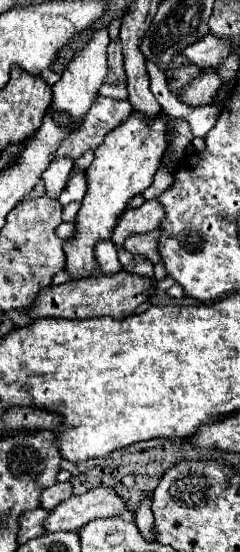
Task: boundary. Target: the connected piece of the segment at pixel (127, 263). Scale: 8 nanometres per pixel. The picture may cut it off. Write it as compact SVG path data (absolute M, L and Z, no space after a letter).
M120 247L118 249L118 261L122 265L122 271L126 271L126 273L136 273L136 275L142 275L142 277L152 277L154 265L144 255L130 255L124 247Z

